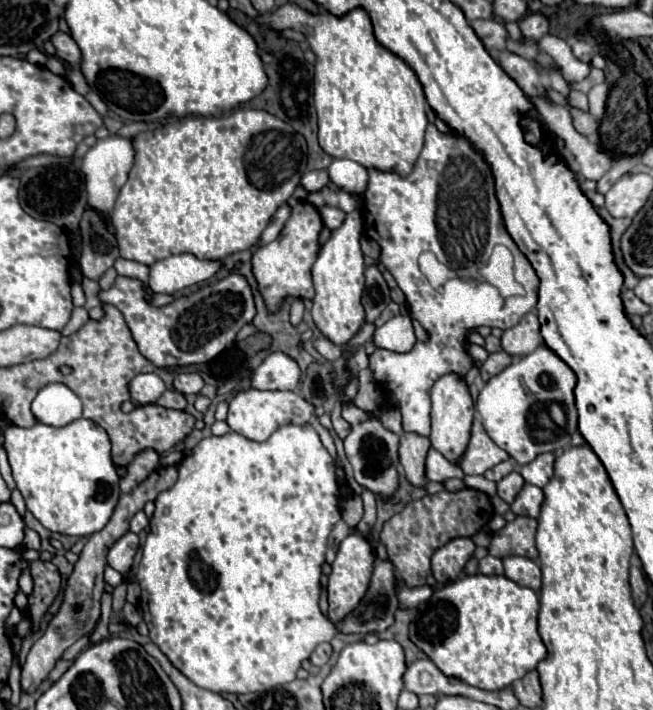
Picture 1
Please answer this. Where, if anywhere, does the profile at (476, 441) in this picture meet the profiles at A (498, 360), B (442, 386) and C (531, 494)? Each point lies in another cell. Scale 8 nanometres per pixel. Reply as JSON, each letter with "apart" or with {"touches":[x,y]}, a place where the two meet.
{"A":"apart","B":{"touches":[468,439]},"C":"apart"}

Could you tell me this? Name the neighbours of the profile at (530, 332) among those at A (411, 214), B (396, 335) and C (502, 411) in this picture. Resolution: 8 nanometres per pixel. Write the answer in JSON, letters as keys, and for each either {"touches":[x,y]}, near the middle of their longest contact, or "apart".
{"A":{"touches":[511,326]},"B":"apart","C":{"touches":[531,352]}}

